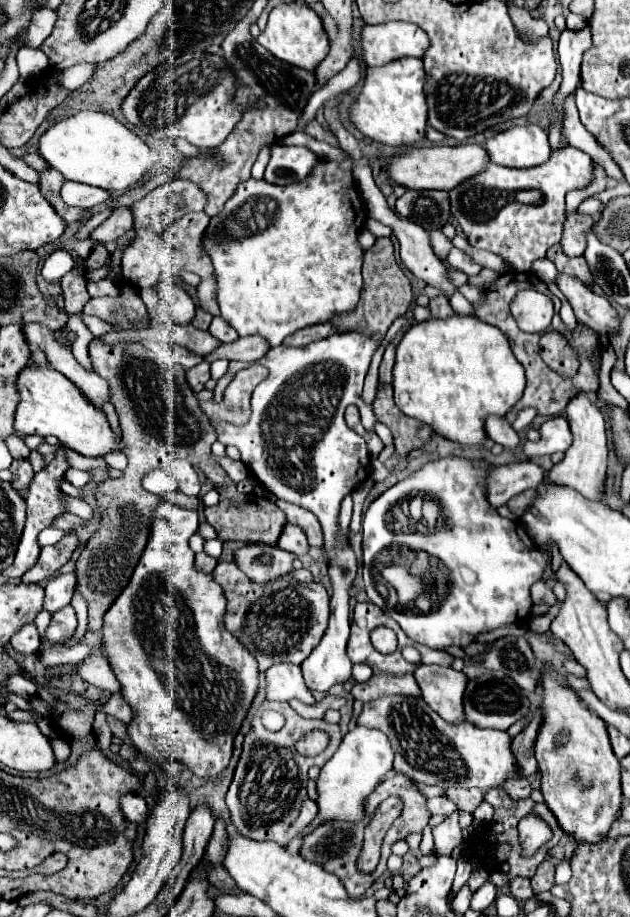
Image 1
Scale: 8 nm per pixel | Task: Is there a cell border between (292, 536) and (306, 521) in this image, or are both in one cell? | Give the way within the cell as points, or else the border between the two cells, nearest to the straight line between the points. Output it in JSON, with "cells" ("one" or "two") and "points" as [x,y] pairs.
{"cells":"two","points":[[288,523],[298,526],[301,530],[303,530],[305,536],[307,536],[308,545],[310,547]]}

